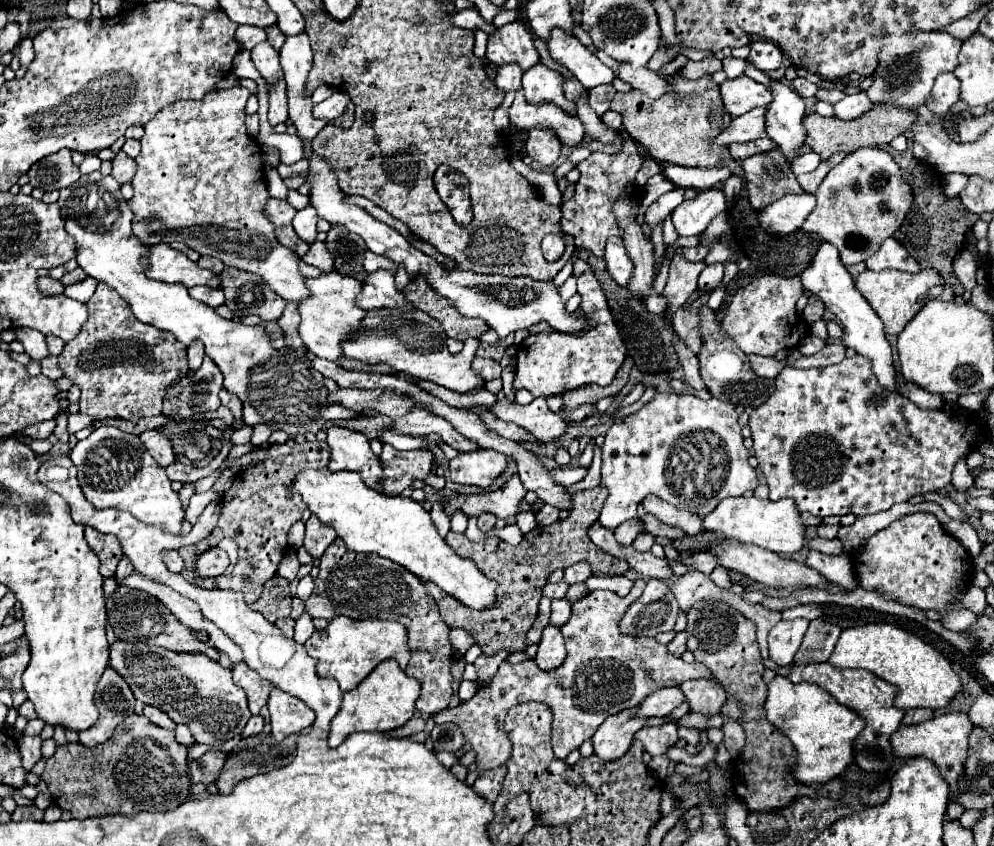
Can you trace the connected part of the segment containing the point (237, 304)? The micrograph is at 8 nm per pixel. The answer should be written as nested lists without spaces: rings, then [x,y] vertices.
[[[224,268],[220,282],[226,294],[226,306],[236,316],[256,314],[262,320],[278,320],[286,306],[286,300],[274,294],[258,274]]]

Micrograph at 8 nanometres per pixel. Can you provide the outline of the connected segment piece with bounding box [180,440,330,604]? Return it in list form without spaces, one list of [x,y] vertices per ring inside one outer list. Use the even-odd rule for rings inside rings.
[[[304,442],[304,444],[282,444],[282,446],[270,446],[266,448],[268,458],[252,468],[246,468],[244,472],[236,474],[234,484],[228,488],[228,492],[222,496],[222,514],[212,530],[210,536],[206,536],[202,542],[180,548],[180,554],[184,558],[184,570],[182,576],[188,582],[200,584],[204,588],[230,588],[230,590],[240,590],[244,592],[244,600],[248,604],[256,602],[262,594],[264,582],[272,578],[278,570],[278,564],[282,556],[288,550],[288,532],[294,522],[302,518],[302,512],[306,510],[304,500],[292,492],[292,478],[296,478],[296,470],[306,470],[306,468],[324,468],[328,466],[330,450],[326,442]],[[222,538],[234,538],[240,546],[240,564],[234,566],[234,570],[228,576],[218,576],[218,578],[200,578],[196,574],[196,558],[214,548]]]

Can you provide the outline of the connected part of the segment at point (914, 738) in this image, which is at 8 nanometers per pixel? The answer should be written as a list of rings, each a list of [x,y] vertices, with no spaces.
[[[950,712],[950,714],[942,714],[938,718],[932,718],[928,722],[922,722],[922,724],[900,726],[892,734],[890,744],[892,744],[894,756],[900,758],[900,760],[910,760],[910,758],[918,758],[918,756],[932,760],[934,766],[940,770],[942,778],[950,786],[950,800],[954,800],[954,798],[960,796],[958,780],[964,774],[964,764],[966,764],[966,758],[968,758],[968,734],[970,734],[972,728],[974,726],[972,726],[972,722],[968,720],[966,714]]]

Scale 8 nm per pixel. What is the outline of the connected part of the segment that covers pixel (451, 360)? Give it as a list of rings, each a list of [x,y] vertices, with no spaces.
[[[394,308],[370,310],[362,324],[364,328],[358,334],[358,338],[342,344],[344,354],[348,358],[370,362],[370,364],[384,362],[388,366],[394,366],[398,372],[424,378],[424,380],[432,380],[458,394],[474,392],[476,388],[486,384],[486,380],[480,378],[480,374],[472,370],[472,360],[480,346],[478,338],[464,340],[462,352],[450,354],[446,346],[448,336],[444,334],[440,322],[436,322],[434,318],[430,318],[428,314],[420,310],[416,312],[404,312],[404,310],[394,310]]]

